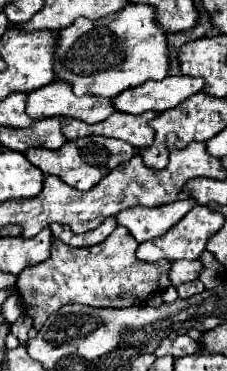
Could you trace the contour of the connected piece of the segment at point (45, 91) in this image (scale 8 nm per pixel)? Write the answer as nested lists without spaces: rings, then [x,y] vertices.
[[[54,80],[28,94],[26,112],[36,120],[48,116],[80,118],[88,124],[106,120],[114,112],[110,100],[98,100],[98,96],[74,96],[66,80]]]

